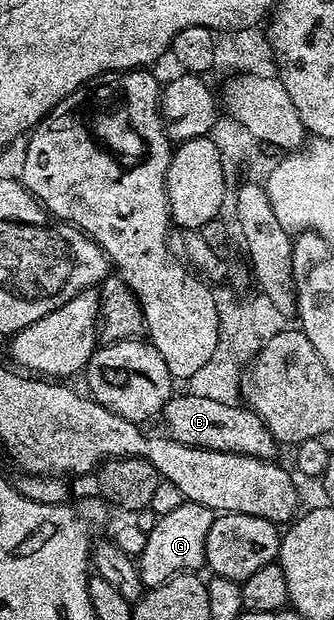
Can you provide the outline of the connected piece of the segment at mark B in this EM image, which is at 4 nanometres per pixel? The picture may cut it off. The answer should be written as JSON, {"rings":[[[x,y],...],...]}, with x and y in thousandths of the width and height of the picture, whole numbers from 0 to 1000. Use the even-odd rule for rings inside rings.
{"rings":[[[518,639],[488,656],[479,676],[497,681],[494,700],[506,706],[566,721],[805,742],[817,742],[838,726],[829,708],[814,705],[775,669],[713,650],[671,652],[614,640]]]}

